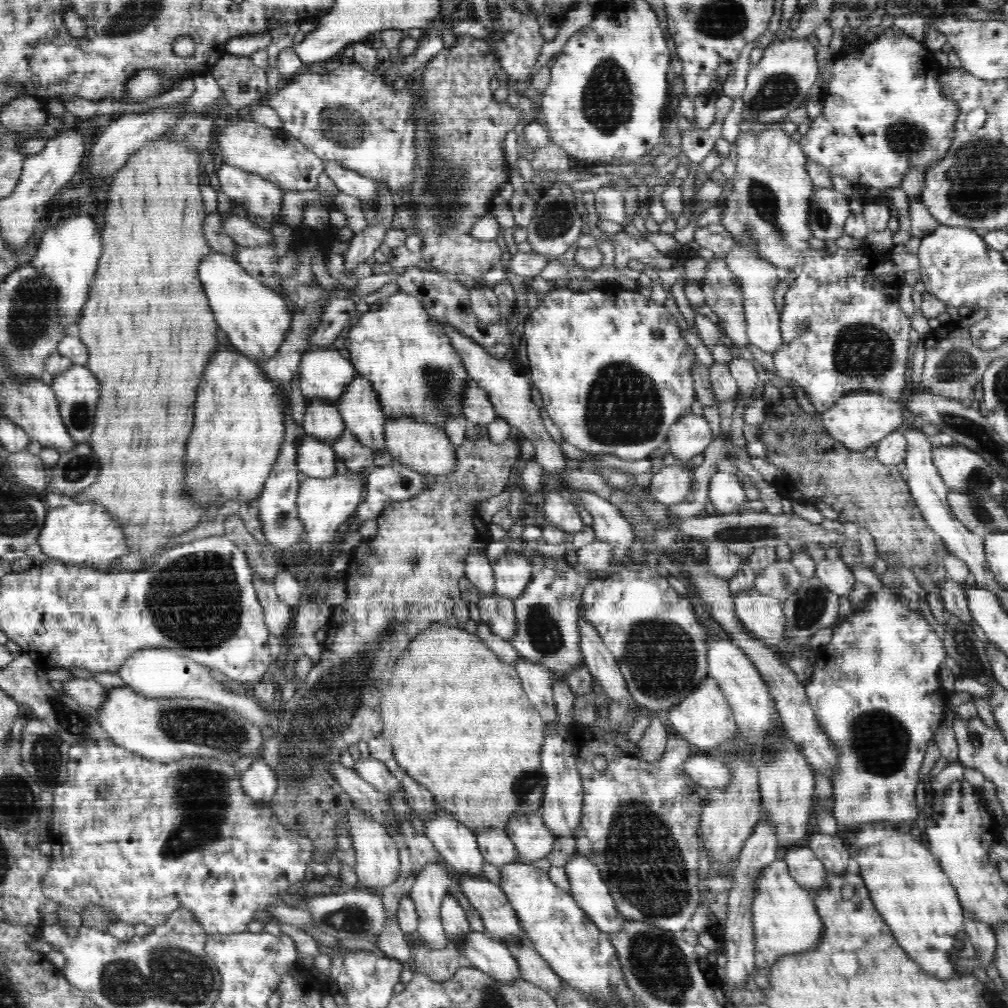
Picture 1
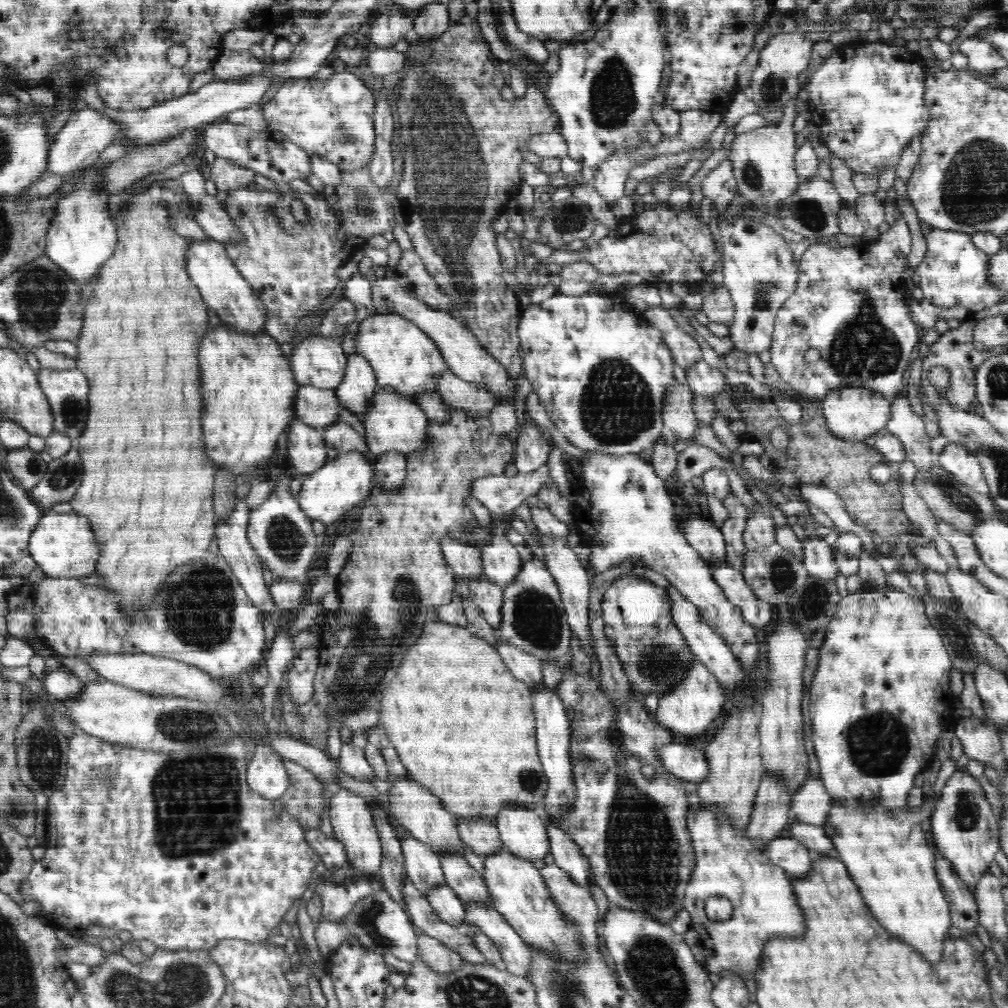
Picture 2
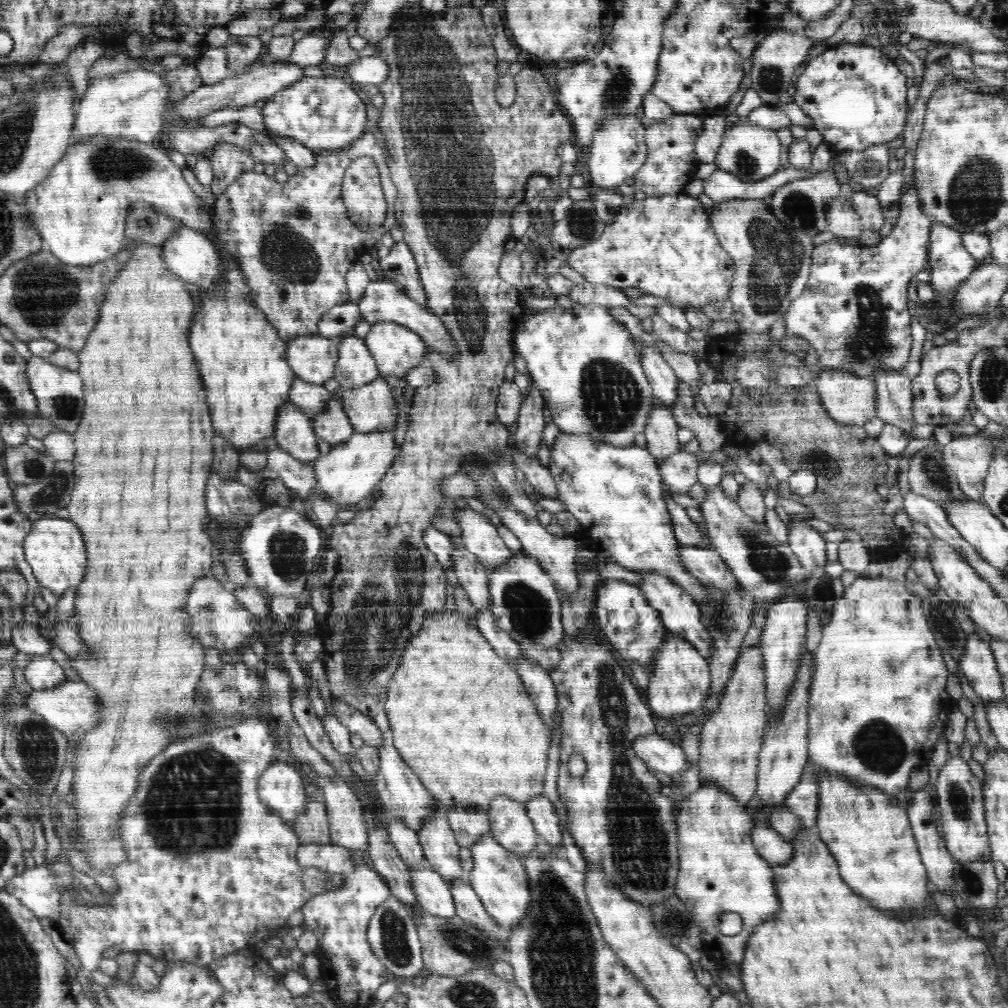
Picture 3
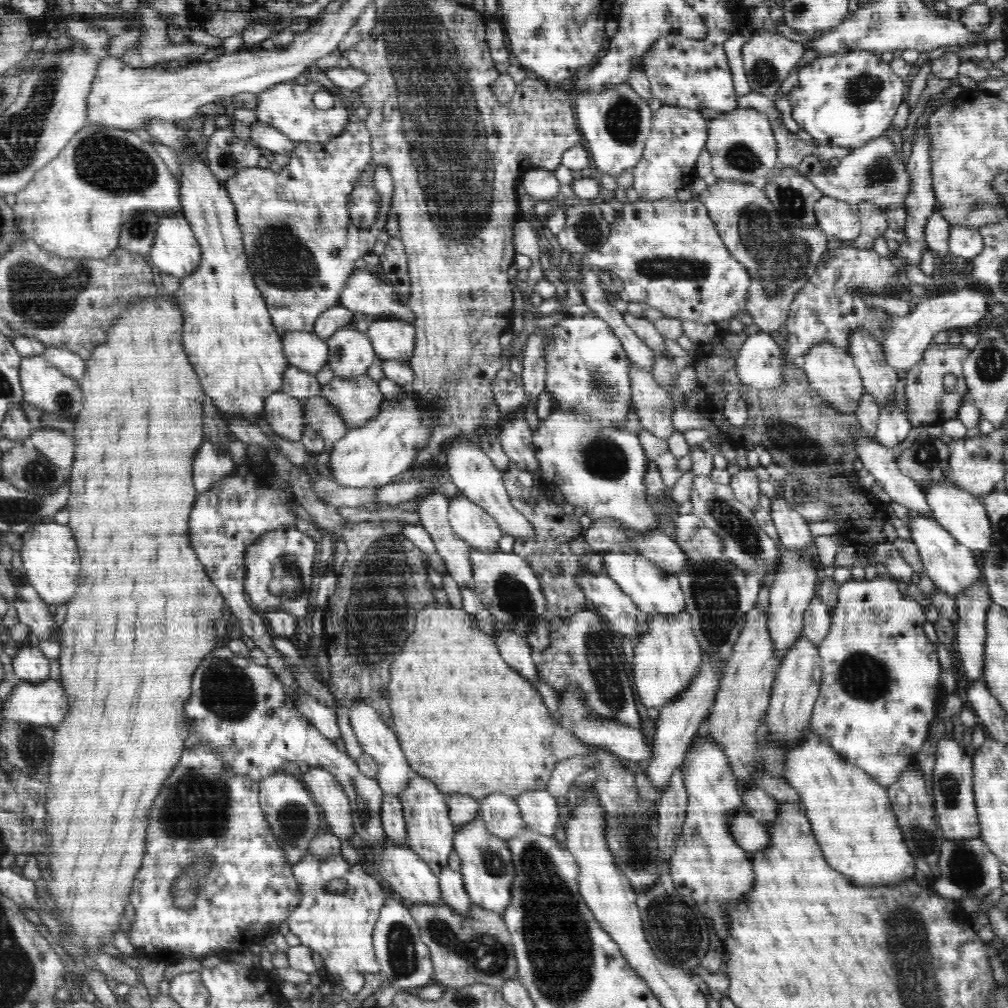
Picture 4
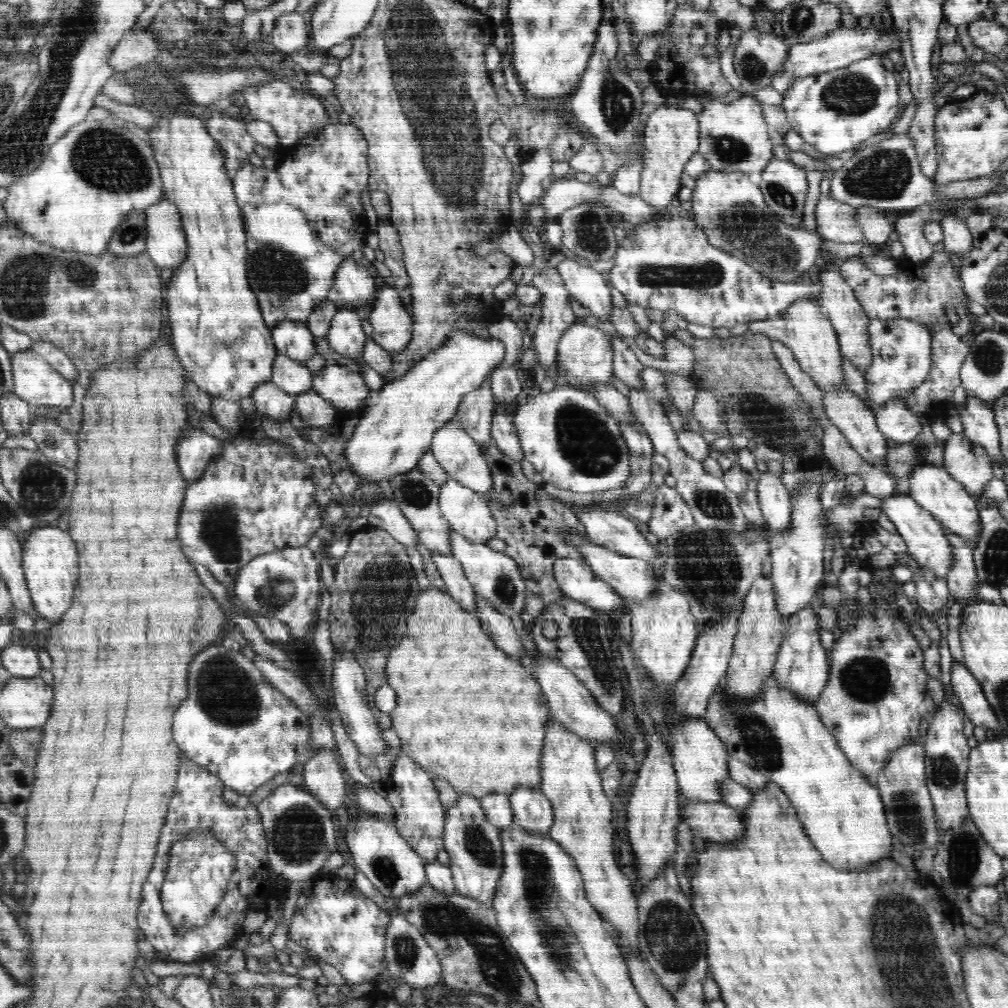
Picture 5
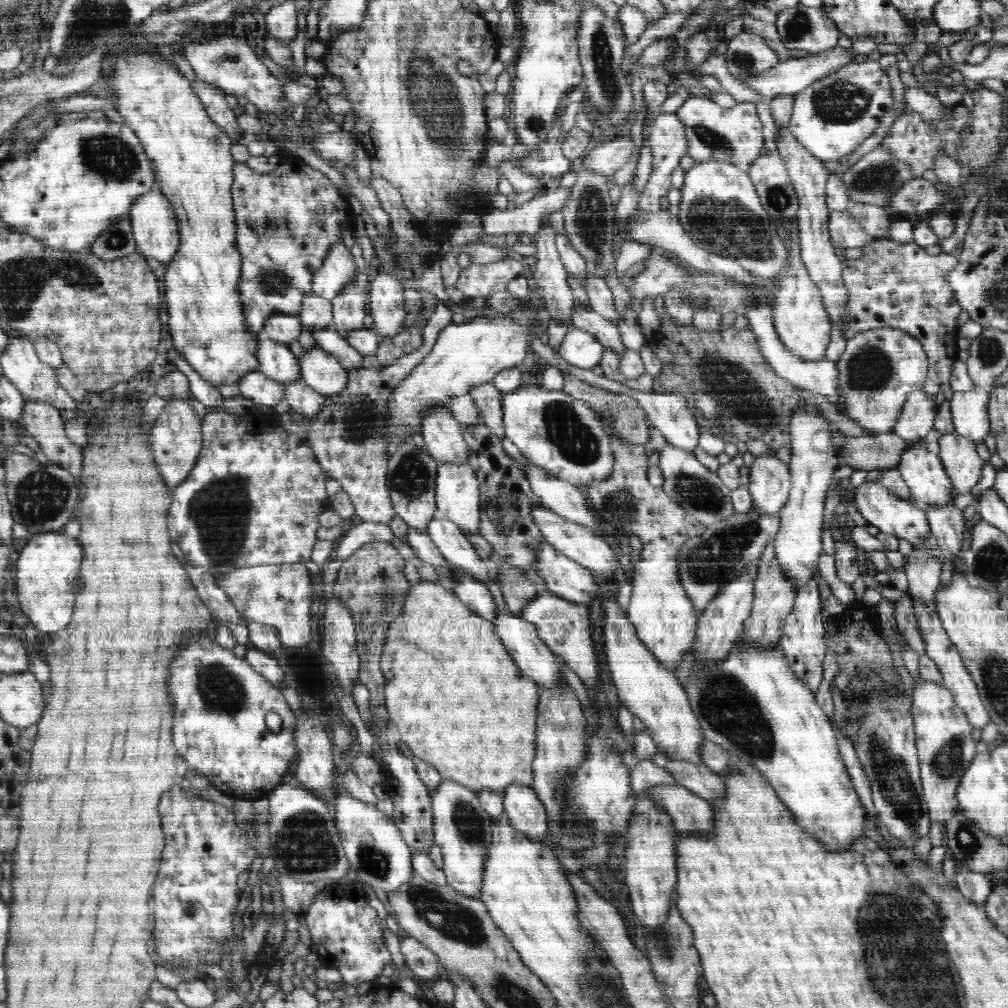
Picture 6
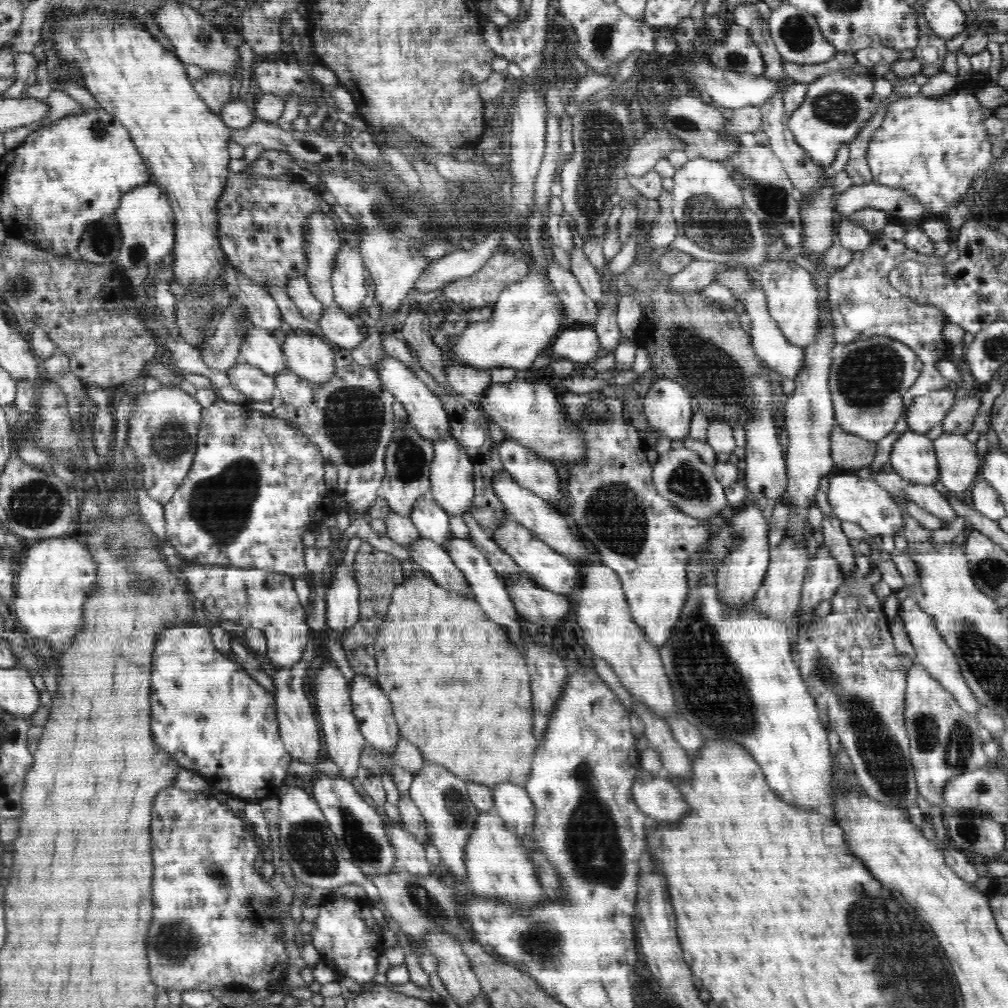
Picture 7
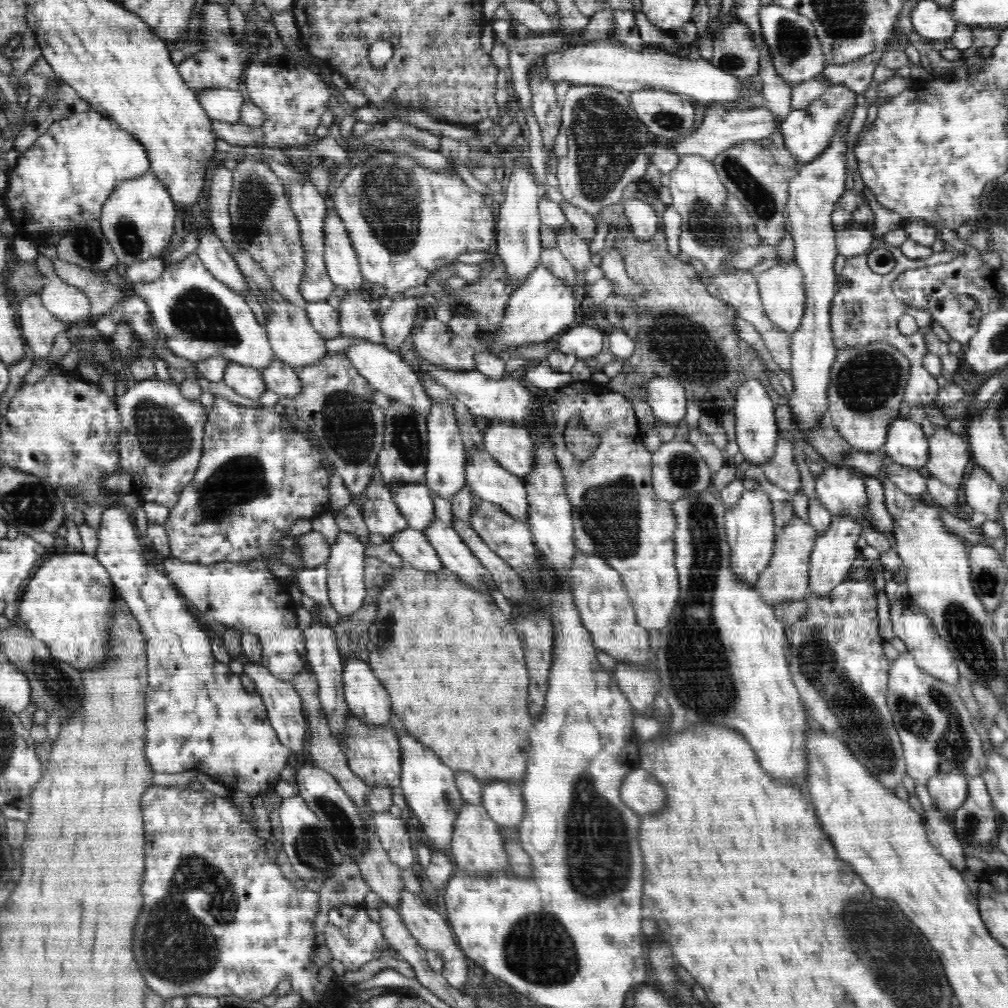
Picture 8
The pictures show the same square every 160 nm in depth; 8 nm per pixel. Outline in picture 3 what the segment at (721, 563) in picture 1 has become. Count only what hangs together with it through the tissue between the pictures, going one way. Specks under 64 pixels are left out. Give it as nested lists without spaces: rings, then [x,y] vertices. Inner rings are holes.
[[[662,483],[662,497],[666,501],[668,513],[672,518],[672,524],[675,537],[680,545],[684,546],[697,546],[706,549],[712,548],[712,544],[708,536],[703,536],[698,525],[692,522],[688,517],[687,510],[678,506],[671,496],[671,491],[666,483]]]

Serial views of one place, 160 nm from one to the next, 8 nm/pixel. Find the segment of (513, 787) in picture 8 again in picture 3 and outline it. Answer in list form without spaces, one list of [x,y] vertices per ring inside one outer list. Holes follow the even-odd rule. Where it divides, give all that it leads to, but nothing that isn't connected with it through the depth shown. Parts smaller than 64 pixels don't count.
[[[542,794],[525,802],[528,818],[532,820],[543,847],[555,846],[562,843],[562,831],[554,804]]]

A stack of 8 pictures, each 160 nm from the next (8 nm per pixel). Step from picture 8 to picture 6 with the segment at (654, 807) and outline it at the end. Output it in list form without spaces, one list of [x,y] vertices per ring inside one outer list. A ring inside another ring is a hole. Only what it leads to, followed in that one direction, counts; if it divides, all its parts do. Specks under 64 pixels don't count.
[[[656,785],[645,788],[647,794],[669,817],[681,836],[712,830],[713,803],[680,785]]]

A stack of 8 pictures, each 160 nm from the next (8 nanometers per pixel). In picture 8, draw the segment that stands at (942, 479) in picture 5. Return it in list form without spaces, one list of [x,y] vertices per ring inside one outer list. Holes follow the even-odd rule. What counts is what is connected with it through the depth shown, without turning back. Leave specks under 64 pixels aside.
[[[899,415],[888,426],[888,438],[882,452],[893,462],[917,471],[926,466],[930,458],[928,438],[921,424]]]

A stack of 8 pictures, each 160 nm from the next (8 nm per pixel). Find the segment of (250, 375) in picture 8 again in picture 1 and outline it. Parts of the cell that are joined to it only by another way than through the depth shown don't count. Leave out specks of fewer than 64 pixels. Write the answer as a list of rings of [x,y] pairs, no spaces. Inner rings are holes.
[[[302,433],[296,456],[299,472],[310,478],[332,478],[337,474],[337,460],[330,443]]]

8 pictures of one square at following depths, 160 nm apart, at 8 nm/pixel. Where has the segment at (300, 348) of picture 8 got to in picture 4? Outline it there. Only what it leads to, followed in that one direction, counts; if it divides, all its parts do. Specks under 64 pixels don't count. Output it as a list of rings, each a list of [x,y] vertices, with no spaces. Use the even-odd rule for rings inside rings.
[[[367,374],[351,379],[334,378],[321,386],[321,395],[339,412],[348,428],[366,426],[384,400],[379,384]]]

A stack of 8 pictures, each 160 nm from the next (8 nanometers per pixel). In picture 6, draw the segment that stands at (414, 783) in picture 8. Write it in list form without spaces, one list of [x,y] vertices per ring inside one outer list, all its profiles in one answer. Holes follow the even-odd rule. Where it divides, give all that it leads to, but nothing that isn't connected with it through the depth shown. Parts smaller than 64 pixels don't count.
[[[442,779],[440,788],[431,792],[429,806],[433,814],[434,842],[442,851],[442,869],[447,884],[463,895],[478,899],[483,862],[487,857],[488,847],[492,844],[494,819],[483,809],[477,791],[448,779]]]

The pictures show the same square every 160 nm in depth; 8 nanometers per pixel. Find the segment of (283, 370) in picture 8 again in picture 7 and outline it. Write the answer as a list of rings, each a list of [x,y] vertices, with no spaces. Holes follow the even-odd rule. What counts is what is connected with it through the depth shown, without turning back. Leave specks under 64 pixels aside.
[[[290,370],[275,376],[275,388],[276,394],[280,395],[287,405],[306,406],[312,402],[312,384]]]

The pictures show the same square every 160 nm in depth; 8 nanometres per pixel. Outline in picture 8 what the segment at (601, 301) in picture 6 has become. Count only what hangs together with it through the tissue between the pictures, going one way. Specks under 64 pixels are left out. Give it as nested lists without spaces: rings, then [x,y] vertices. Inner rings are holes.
[[[566,221],[561,226],[560,234],[556,236],[558,249],[568,259],[577,271],[587,270],[590,267],[591,256],[589,244],[587,244],[572,227],[572,223]]]

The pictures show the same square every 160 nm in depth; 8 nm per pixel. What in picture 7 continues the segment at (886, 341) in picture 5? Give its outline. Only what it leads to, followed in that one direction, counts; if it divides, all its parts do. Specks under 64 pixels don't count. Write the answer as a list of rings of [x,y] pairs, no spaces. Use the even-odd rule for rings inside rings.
[[[875,335],[843,345],[832,358],[829,372],[838,428],[876,443],[887,437],[894,430],[898,418],[905,416],[903,394],[919,377],[922,367],[922,361],[909,346],[886,336]]]

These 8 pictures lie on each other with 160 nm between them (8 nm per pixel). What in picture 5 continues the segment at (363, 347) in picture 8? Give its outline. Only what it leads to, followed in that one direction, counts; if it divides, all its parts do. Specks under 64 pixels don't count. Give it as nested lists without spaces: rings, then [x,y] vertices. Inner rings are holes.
[[[454,418],[436,431],[434,438],[432,438],[430,450],[434,453],[434,457],[440,463],[442,469],[446,471],[448,477],[475,492],[484,494],[484,497],[488,500],[488,494],[490,494],[490,488],[492,488],[492,475],[490,475],[489,465],[484,461],[485,450],[480,448]]]

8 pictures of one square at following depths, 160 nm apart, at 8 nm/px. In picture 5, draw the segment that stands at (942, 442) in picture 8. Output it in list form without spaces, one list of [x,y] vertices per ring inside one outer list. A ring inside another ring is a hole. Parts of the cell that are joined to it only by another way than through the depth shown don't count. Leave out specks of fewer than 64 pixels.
[[[952,433],[945,441],[944,468],[975,499],[982,496],[984,486],[994,478],[992,458],[988,452],[963,434]]]

